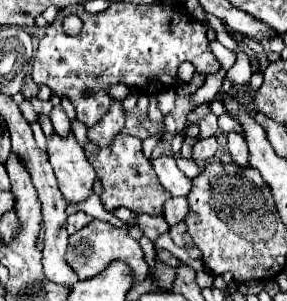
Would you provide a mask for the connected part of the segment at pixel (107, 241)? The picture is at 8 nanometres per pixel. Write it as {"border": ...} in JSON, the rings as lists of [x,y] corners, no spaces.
{"border":[[[94,219],[85,225],[79,233],[69,237],[69,265],[77,271],[79,279],[91,279],[97,273],[101,273],[111,261],[125,261],[131,269],[133,269],[133,277],[135,281],[143,281],[149,275],[149,267],[145,263],[143,251],[139,247],[139,243],[129,235],[129,231],[125,227],[115,227],[107,221],[97,221]]]}

